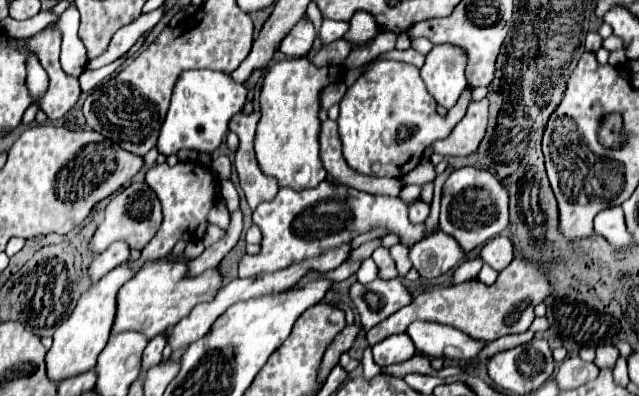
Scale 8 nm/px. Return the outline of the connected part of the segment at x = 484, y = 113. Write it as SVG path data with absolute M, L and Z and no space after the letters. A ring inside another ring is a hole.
M489 99L471 101L465 117L455 125L451 135L431 145L433 151L443 157L473 153L479 147L481 139L485 137L487 121L489 121Z

